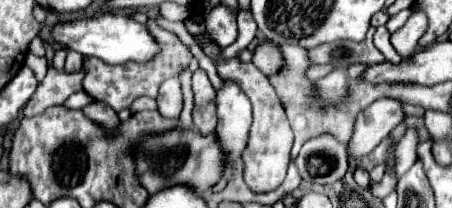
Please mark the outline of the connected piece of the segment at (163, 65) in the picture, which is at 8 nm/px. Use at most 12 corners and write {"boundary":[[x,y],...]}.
{"boundary":[[149,20],[161,52],[145,64],[85,62],[85,92],[115,112],[187,68],[189,46]]}

